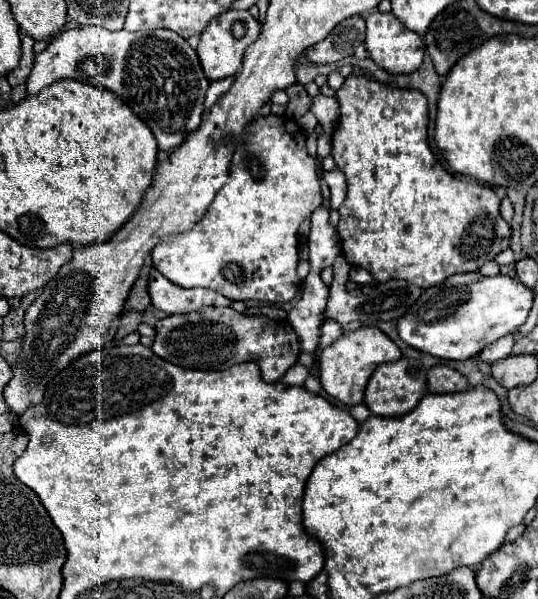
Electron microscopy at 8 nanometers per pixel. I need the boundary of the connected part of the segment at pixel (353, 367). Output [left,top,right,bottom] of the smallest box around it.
[319,327,401,405]

